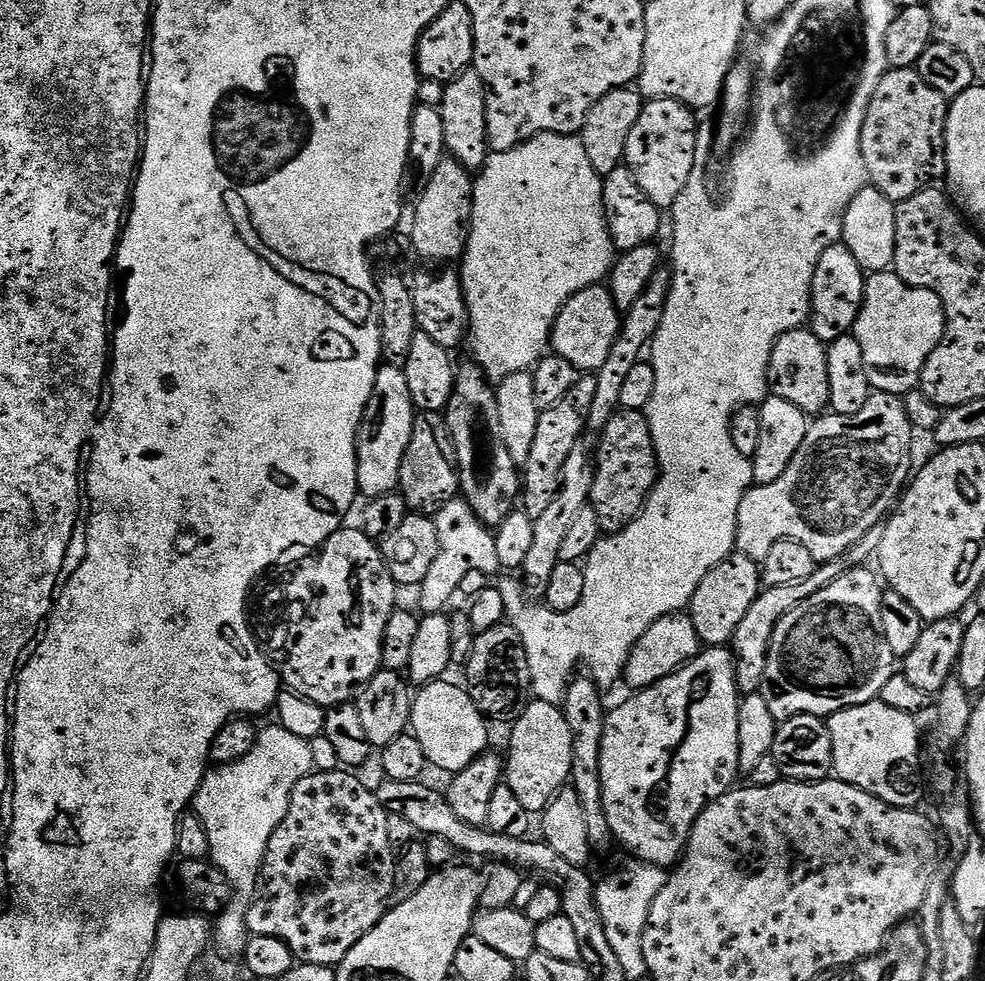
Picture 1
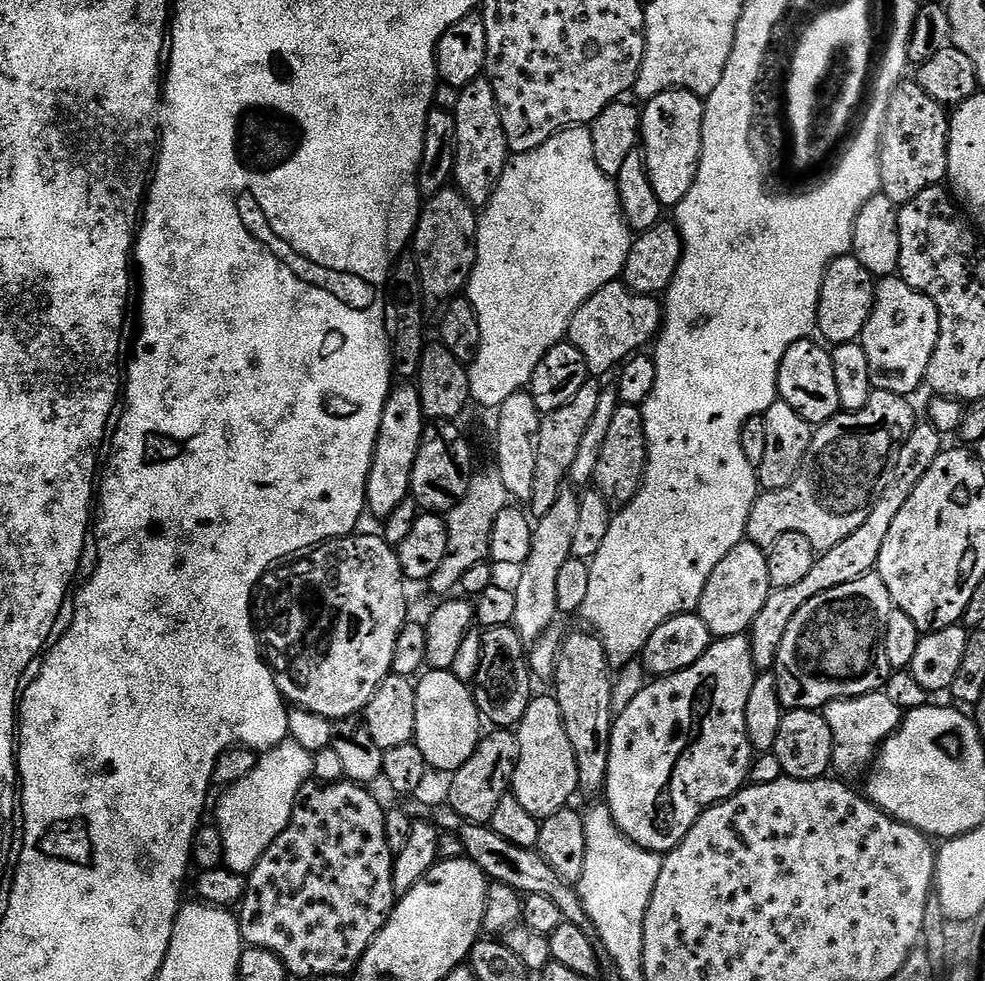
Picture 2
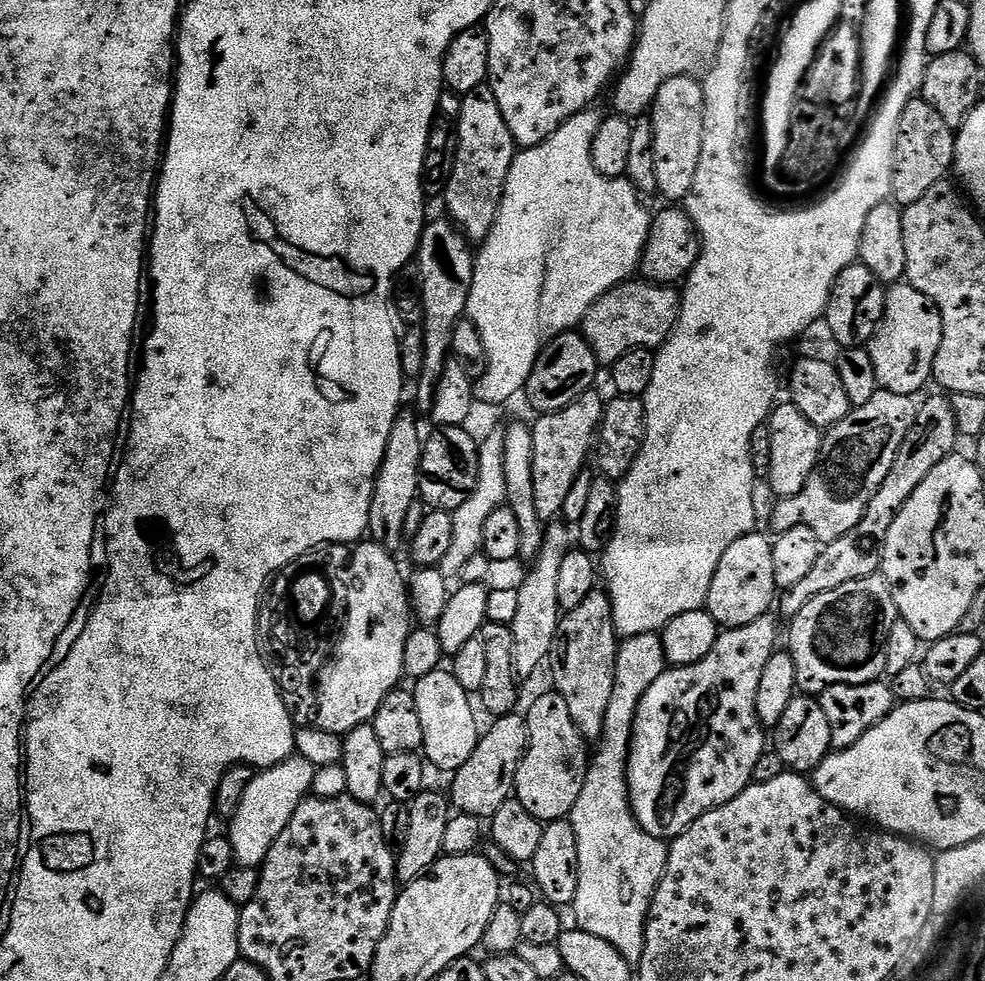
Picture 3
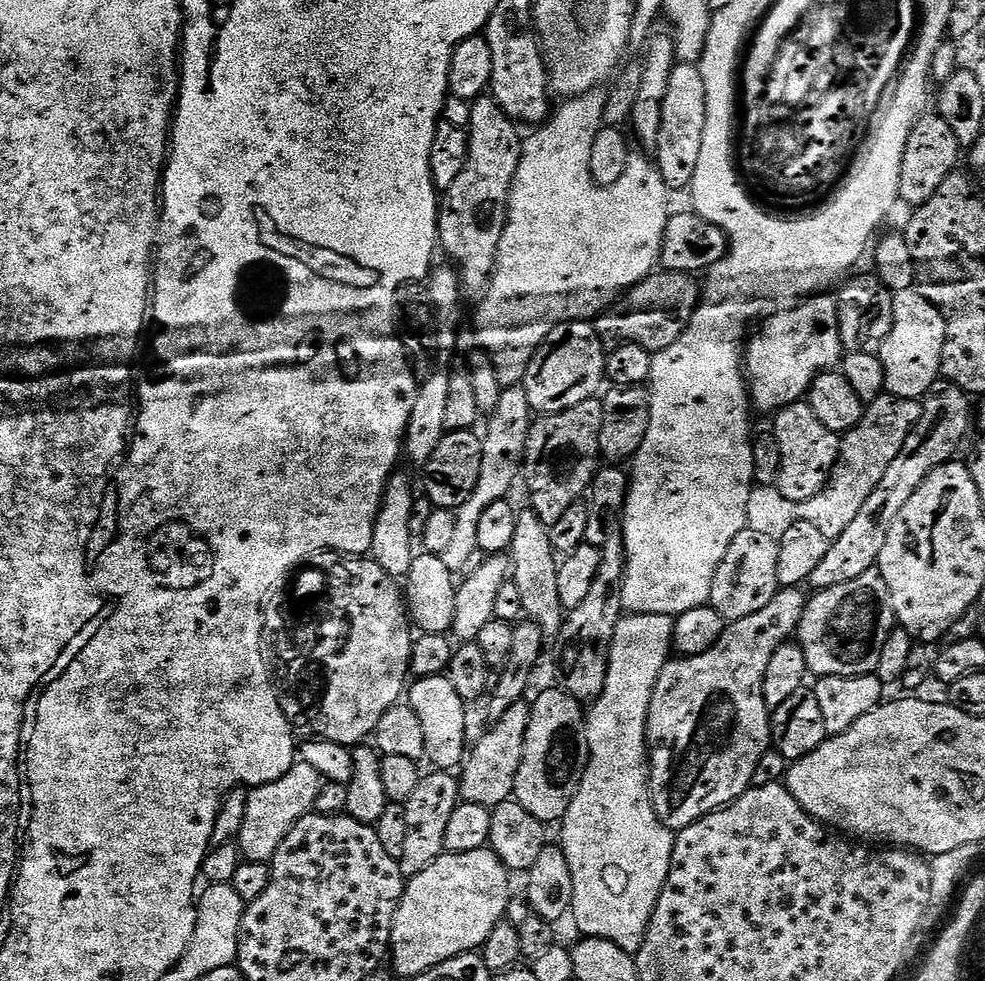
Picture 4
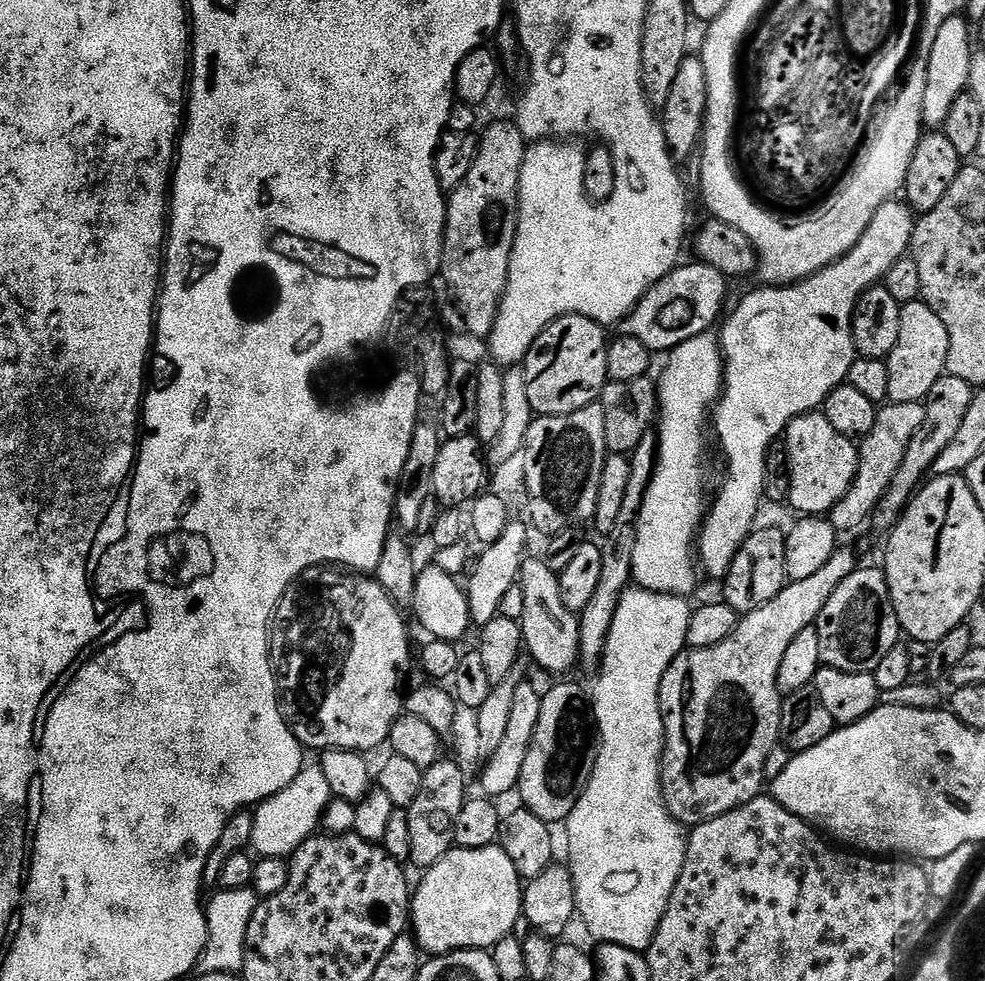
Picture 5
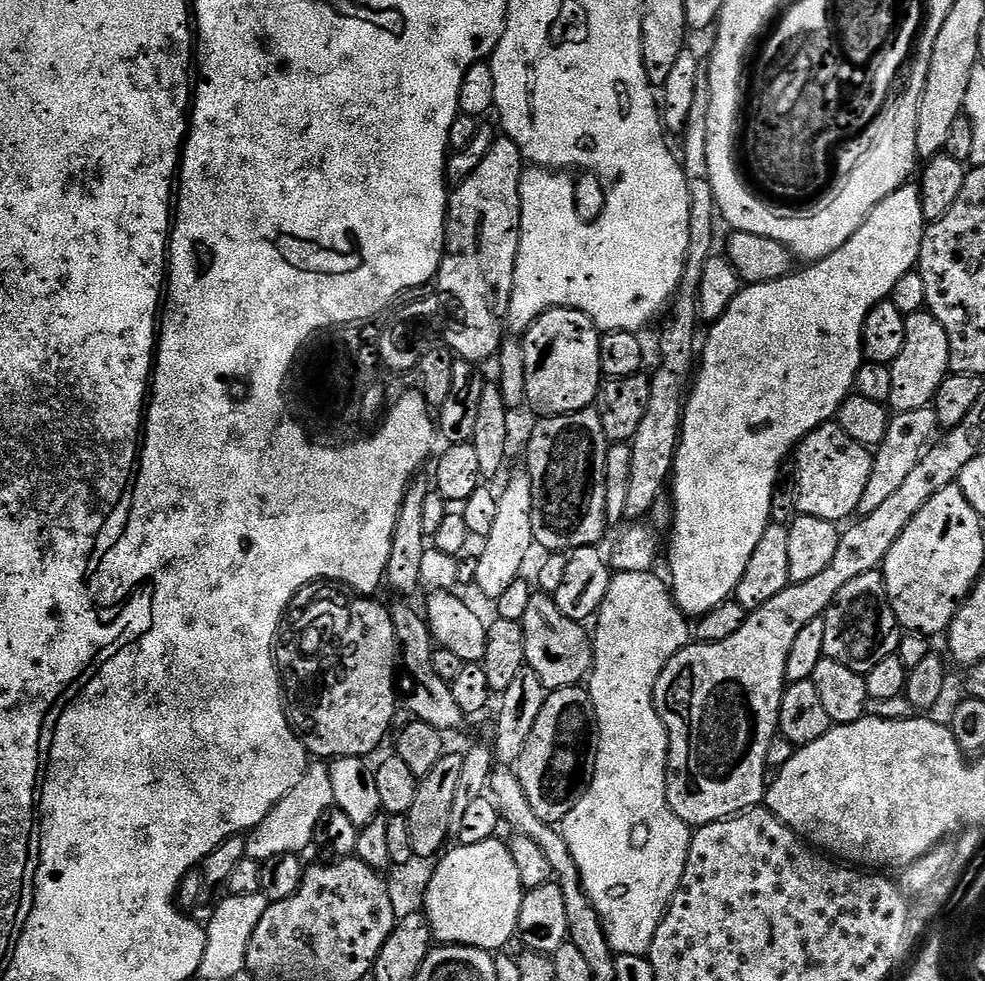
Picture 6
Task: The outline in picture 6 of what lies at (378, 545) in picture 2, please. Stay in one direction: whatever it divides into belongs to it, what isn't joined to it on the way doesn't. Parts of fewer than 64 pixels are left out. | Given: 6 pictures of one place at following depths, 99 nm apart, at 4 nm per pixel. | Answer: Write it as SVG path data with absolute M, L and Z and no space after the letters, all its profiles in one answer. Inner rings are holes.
M373 598L368 604L356 604L356 620L352 624L352 652L348 652L347 658L344 660L344 677L340 679L340 684L336 684L336 692L330 697L330 702L326 702L326 711L318 714L310 721L310 726L306 726L308 731L308 740L304 744L309 753L316 758L335 758L338 756L359 756L366 758L375 748L381 747L385 743L384 740L388 736L388 731L392 728L392 719L396 716L396 708L398 712L398 696L396 700L396 668L398 672L398 645L396 635L394 634L394 622L392 621L391 611L387 607L380 605L380 600Z

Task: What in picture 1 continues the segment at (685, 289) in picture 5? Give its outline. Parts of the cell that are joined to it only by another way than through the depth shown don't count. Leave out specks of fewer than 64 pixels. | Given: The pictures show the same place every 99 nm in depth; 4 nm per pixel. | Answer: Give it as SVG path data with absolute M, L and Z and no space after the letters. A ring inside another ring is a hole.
M603 283L578 290L562 306L552 327L550 348L555 355L566 358L582 374L595 374L610 358L610 350L620 333L621 309L616 307L612 291Z

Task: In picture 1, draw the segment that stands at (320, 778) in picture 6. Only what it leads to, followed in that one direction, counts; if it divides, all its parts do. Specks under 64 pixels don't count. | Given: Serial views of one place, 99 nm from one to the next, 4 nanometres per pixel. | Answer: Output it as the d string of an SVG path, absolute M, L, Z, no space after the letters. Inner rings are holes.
M273 726L273 728L261 727L259 729L254 746L248 754L229 764L213 767L204 774L200 789L196 792L194 811L196 817L204 823L206 838L210 838L208 854L211 863L220 868L222 874L226 874L226 878L232 884L233 893L239 897L233 899L232 903L215 917L216 940L224 952L243 953L248 947L250 933L246 919L246 904L240 901L240 896L248 901L255 897L260 883L260 871L264 865L266 846L270 842L274 830L278 830L282 818L286 818L286 810L290 806L294 786L298 786L298 782L309 776L312 771L314 769L309 741L303 740L298 734L292 734L286 728Z

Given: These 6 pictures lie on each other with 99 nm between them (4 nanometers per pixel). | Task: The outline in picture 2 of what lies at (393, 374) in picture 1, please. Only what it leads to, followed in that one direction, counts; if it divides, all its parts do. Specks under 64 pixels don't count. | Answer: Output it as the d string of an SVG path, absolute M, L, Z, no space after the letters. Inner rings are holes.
M412 382L397 383L389 392L382 410L382 420L366 486L367 511L373 512L377 518L389 516L404 500L409 499L414 458L418 458L425 423L426 417L422 410L419 387Z

